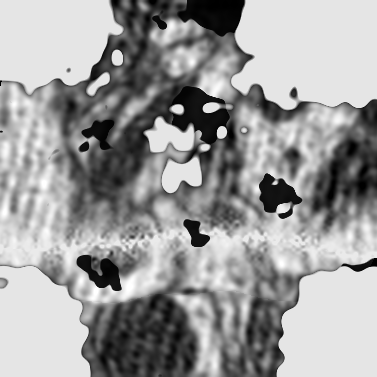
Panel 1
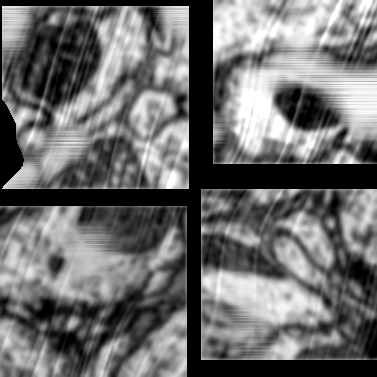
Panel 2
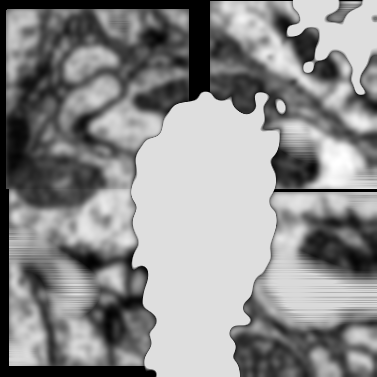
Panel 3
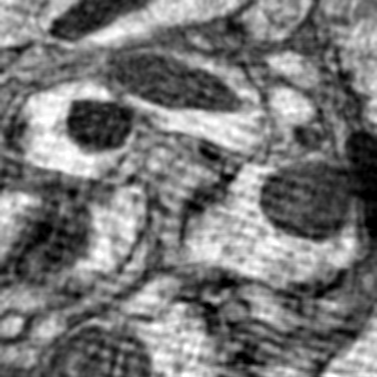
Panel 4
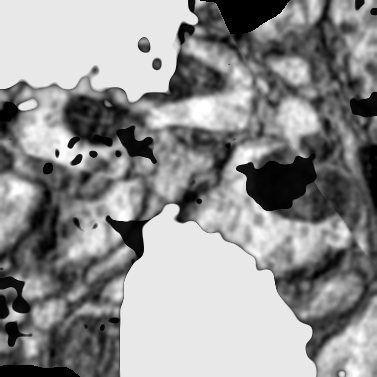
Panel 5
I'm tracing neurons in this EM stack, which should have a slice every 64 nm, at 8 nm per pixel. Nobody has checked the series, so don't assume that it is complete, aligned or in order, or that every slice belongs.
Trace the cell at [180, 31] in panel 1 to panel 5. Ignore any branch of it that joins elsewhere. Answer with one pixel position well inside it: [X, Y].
[293, 70]

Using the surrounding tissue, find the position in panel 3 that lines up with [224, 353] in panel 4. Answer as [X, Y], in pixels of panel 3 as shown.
[143, 337]

